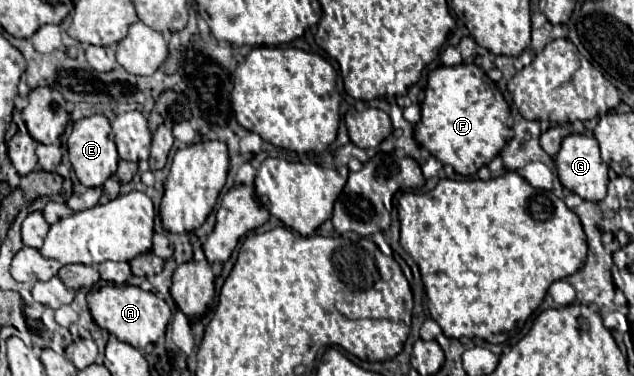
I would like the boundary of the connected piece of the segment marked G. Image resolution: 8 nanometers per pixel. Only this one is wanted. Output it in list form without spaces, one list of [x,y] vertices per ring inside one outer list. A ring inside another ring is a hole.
[[[579,133],[567,135],[561,143],[559,153],[555,155],[555,167],[557,167],[561,185],[567,187],[569,191],[577,193],[585,201],[601,201],[606,196],[609,167],[603,163],[603,159],[599,155],[599,143],[595,137],[587,137],[587,135],[579,135]]]

